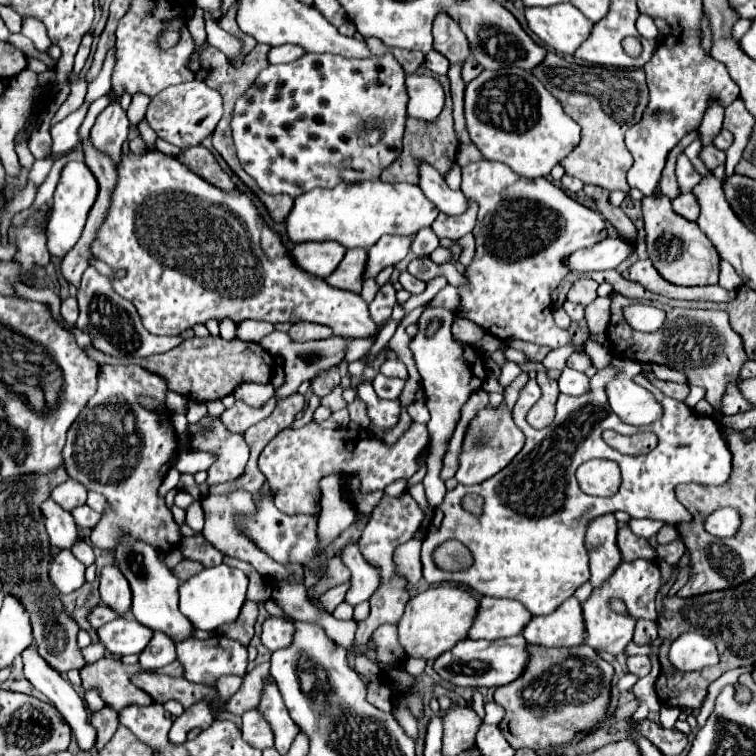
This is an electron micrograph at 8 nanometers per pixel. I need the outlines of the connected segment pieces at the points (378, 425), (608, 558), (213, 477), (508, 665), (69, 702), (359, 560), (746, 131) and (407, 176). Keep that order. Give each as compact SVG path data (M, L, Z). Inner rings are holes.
M363 381L357 385L357 395L367 403L367 415L371 419L369 423L369 431L377 441L383 441L385 431L393 429L399 423L399 415L401 415L401 399L381 399L377 397L377 393L373 391L369 381Z
M603 515L589 523L587 549L591 563L591 585L597 589L621 563L621 551L617 547L617 521L613 515Z
M203 417L199 423L189 425L189 431L193 435L193 447L197 451L211 451L219 455L217 463L213 463L211 469L207 471L209 485L235 481L243 473L249 459L249 447L243 435L229 433L219 421L219 417L217 419ZM207 427L209 431L203 431Z
M507 637L507 639L497 639L497 641L485 641L485 639L467 639L457 643L451 651L443 653L437 661L435 661L435 671L449 683L455 685L463 685L463 687L499 687L505 685L513 679L517 679L517 675L521 675L521 671L525 671L525 665L529 665L529 651L527 651L529 643L525 641L525 637Z
M29 645L27 651L21 653L21 659L23 659L25 677L31 681L31 685L37 687L41 693L45 693L45 695L49 697L49 701L57 707L57 711L61 711L61 715L65 717L65 721L71 725L71 729L73 729L73 733L75 733L77 745L79 745L83 751L91 751L91 749L95 747L97 733L95 733L93 725L89 723L89 717L87 717L83 699L75 693L75 689L71 687L71 683L69 683L61 673L57 673L53 667L49 667L49 663L47 663L45 659L41 659L41 655L37 653L37 647L35 647L35 645Z
M347 543L343 551L343 561L351 569L351 589L347 591L345 601L349 605L357 605L361 601L367 601L373 591L381 585L381 577L375 565L367 563L355 543Z
M741 99L733 101L733 105L729 105L729 107L725 109L723 129L731 131L733 137L735 137L735 141L733 141L733 145L727 149L725 177L721 179L723 185L725 185L725 179L727 179L729 175L733 175L733 169L735 169L735 165L739 163L739 159L741 159L741 155L743 155L743 149L745 149L747 143L749 143L753 125L755 125L755 119L753 119L751 113L745 109L745 105L743 105Z
M426 69L426 72L422 75L433 76L439 79L439 83L443 85L445 89L445 107L441 111L441 115L433 121L433 123L421 123L421 121L407 121L407 129L405 129L405 137L403 137L403 151L401 155L381 173L381 181L387 181L387 183L399 183L399 181L405 181L405 183L419 183L419 169L417 169L417 163L419 161L427 161L431 163L441 175L445 175L453 163L455 163L455 153L457 153L457 137L455 137L455 129L453 129L453 103L451 103L451 93L449 93L449 79L443 77L443 75L434 74L430 70Z

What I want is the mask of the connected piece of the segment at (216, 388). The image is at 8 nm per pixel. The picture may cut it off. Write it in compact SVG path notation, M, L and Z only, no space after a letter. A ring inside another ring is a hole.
M185 339L175 349L151 355L143 359L133 359L133 363L161 375L169 383L169 391L183 395L189 401L215 401L221 399L241 383L269 383L275 367L275 359L257 343L247 343L241 339Z

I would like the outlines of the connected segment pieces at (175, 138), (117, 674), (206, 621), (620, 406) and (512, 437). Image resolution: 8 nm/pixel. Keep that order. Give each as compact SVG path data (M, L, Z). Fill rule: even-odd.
M195 79L189 83L179 83L179 85L167 87L157 97L153 97L147 107L145 117L161 139L177 145L179 149L185 149L185 147L199 145L205 137L213 135L217 123L223 117L223 99L215 89L211 89L203 81Z
M103 657L103 659L99 659L97 663L87 663L87 665L81 669L81 681L83 681L83 685L99 687L101 699L103 699L107 705L111 705L115 711L121 711L123 707L127 707L127 705L131 705L131 703L135 703L135 705L149 705L149 703L153 703L153 699L151 699L145 691L141 691L139 687L135 687L135 685L129 681L129 677L131 677L133 673L141 673L141 671L145 671L145 669L141 669L139 665L123 665L119 659Z
M217 565L211 569L203 569L199 575L191 577L179 587L179 611L191 621L195 629L215 631L225 623L233 623L239 617L239 611L245 603L249 579L233 567Z
M613 359L609 365L617 371L613 381L607 383L605 393L611 409L631 425L649 425L661 415L661 405L653 399L653 395L639 387L633 377L639 375L641 367L633 359Z
M505 405L491 409L485 407L483 411L479 411L479 415L471 421L465 441L463 441L463 453L459 457L459 471L457 471L457 481L461 485L477 485L489 477L493 477L495 473L499 473L501 469L505 469L509 465L509 461L521 451L525 441L525 435L519 431L519 427L513 423L511 413L507 411Z

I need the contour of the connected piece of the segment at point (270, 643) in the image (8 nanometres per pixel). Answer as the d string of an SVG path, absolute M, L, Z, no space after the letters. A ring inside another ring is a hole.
M269 617L263 623L261 643L267 649L277 651L277 649L283 649L283 647L291 645L293 633L295 633L295 627L293 627L293 621L291 619L285 619L285 617Z

